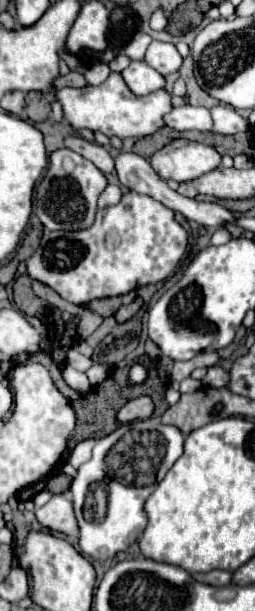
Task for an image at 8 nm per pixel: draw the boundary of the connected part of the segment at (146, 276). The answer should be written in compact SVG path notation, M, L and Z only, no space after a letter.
M126 191L118 205L98 209L92 227L80 231L44 231L40 247L26 261L26 275L54 289L62 299L74 305L84 305L102 297L126 295L142 285L158 283L170 277L188 253L188 235L180 223L174 219L174 211L136 191Z

